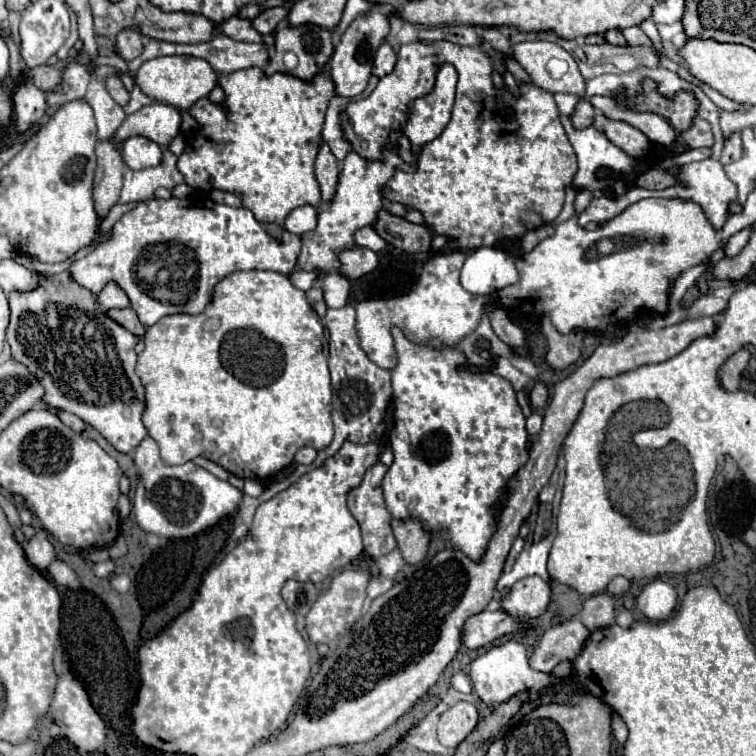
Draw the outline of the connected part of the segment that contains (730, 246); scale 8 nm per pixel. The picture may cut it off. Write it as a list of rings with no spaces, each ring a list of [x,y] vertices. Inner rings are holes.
[[[742,229],[742,231],[738,231],[736,235],[732,235],[732,237],[728,239],[728,243],[726,243],[726,249],[724,249],[726,257],[734,257],[734,255],[738,255],[738,253],[744,249],[744,245],[748,243],[750,233],[752,233],[750,229]]]

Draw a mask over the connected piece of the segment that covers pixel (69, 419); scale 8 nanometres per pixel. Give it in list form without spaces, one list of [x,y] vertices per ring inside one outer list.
[[[60,411],[58,413],[58,417],[62,419],[62,423],[64,425],[68,425],[68,427],[72,427],[76,433],[82,433],[84,429],[86,429],[86,423],[78,417],[78,415],[74,415],[74,413],[66,413],[66,411]]]

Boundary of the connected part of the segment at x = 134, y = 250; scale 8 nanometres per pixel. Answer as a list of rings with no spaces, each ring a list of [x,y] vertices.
[[[192,195],[190,199],[150,199],[138,203],[132,211],[124,213],[112,227],[112,235],[108,241],[94,247],[84,259],[76,259],[70,265],[70,273],[74,281],[82,287],[100,293],[108,283],[116,283],[130,299],[132,309],[138,313],[140,321],[150,327],[164,315],[186,313],[198,315],[212,301],[214,287],[230,273],[242,269],[266,269],[276,273],[290,275],[296,267],[298,251],[302,249],[302,239],[292,235],[290,239],[274,239],[268,235],[254,215],[244,207],[228,207],[222,203],[214,203],[210,197]]]

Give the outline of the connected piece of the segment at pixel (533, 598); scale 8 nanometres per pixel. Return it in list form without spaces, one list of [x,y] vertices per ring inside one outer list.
[[[532,575],[514,583],[510,595],[502,599],[502,609],[516,617],[538,617],[546,611],[550,595],[552,595],[550,583],[538,579],[538,575]]]

